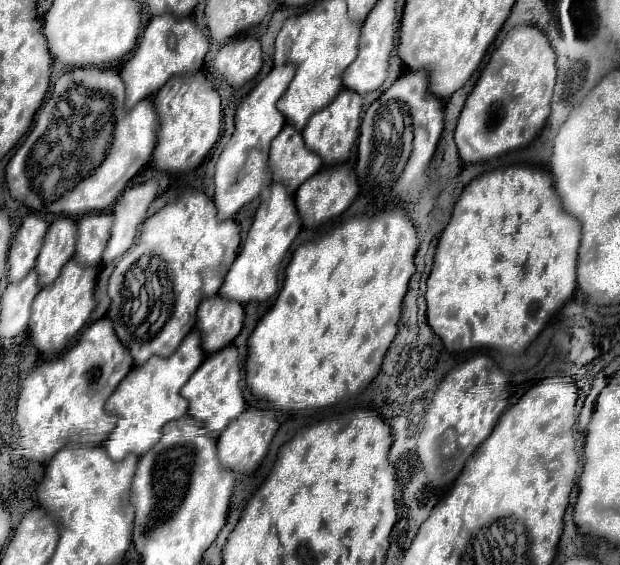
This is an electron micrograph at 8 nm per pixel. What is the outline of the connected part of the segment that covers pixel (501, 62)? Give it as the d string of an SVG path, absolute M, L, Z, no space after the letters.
M536 26L512 28L494 50L458 118L454 140L462 162L484 162L508 150L528 146L546 124L554 82L556 54L546 34Z

